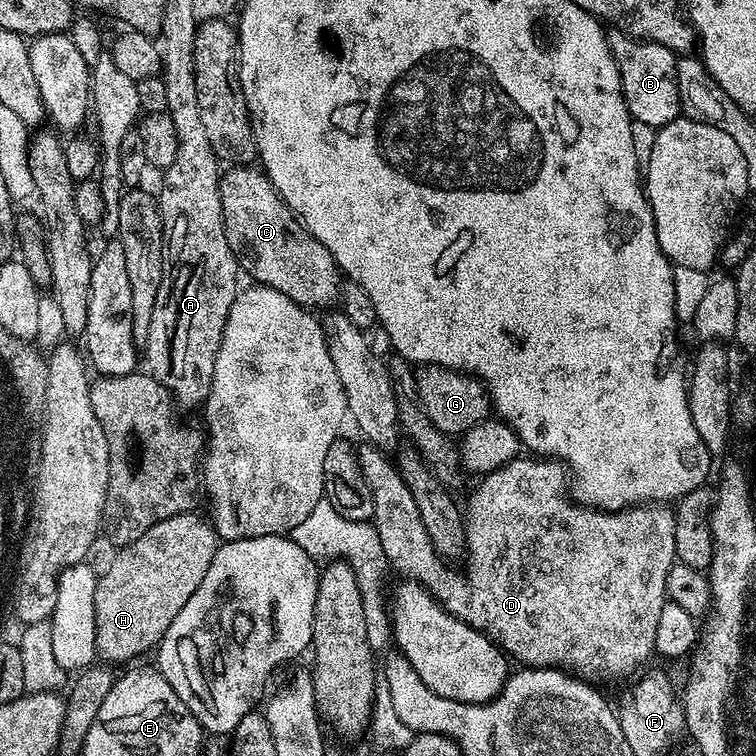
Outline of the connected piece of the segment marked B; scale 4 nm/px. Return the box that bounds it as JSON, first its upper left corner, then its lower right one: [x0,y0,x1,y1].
[608,30,681,129]

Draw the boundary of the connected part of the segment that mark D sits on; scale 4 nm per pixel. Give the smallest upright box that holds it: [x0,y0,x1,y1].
[355,442,677,682]

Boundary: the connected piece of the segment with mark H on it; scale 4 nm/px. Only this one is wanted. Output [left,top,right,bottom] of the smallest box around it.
[94,510,218,665]

